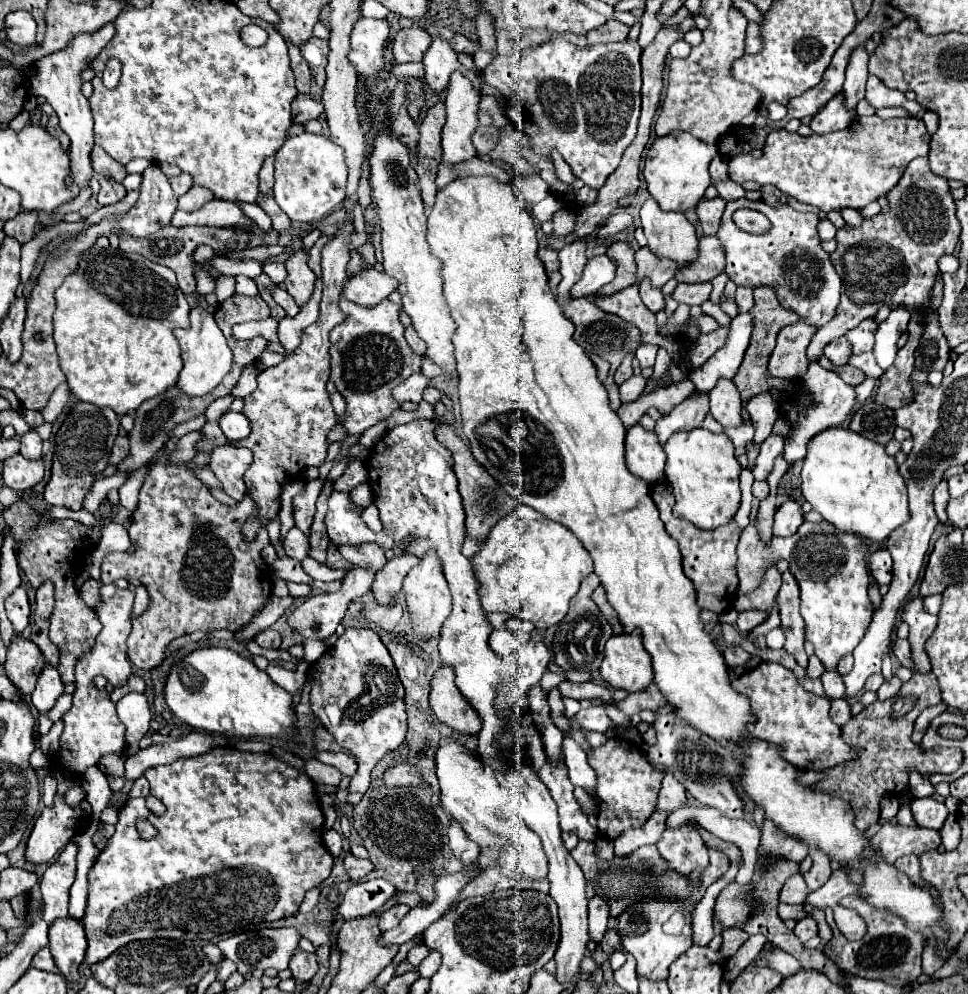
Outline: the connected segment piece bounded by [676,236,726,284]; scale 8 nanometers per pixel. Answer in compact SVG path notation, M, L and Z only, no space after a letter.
M716 236L700 238L698 252L700 252L700 256L692 266L684 266L676 272L678 282L690 282L690 284L710 282L724 270L726 256L722 250L722 242L718 242Z

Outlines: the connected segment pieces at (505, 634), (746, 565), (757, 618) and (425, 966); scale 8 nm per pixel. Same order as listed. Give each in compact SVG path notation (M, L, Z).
M500 628L500 630L494 630L494 632L492 632L492 636L490 636L490 646L492 646L492 650L494 650L498 656L508 656L508 654L512 654L512 652L520 646L520 640L518 640L518 636L514 636L510 630Z
M752 522L740 536L738 542L738 594L752 592L768 566L778 560L788 560L790 572L798 578L802 590L800 614L806 622L806 640L814 644L814 654L826 670L836 670L838 660L850 654L872 620L872 604L868 600L868 570L866 556L868 546L862 538L852 534L838 534L828 522L804 522L796 534L788 538L774 536L770 546L758 538L756 522Z
M746 610L746 612L738 614L736 626L738 626L738 630L742 634L750 634L752 628L756 628L758 624L762 624L766 618L768 618L768 614L762 612L762 610Z
M432 950L432 952L430 952L430 956L428 956L428 958L424 958L424 960L422 960L422 964L418 966L418 972L420 972L420 976L422 976L422 978L432 978L432 976L434 976L434 972L438 970L438 966L440 966L440 956L436 954L436 950Z

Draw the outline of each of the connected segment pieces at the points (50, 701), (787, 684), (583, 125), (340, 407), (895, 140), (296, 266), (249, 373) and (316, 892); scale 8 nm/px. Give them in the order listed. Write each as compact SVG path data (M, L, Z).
M46 664L46 668L42 670L38 684L32 692L32 704L40 714L48 714L54 708L54 704L62 692L64 692L64 684L60 680L58 670L52 668L50 664Z
M760 662L732 682L734 690L750 698L756 722L748 730L768 742L782 744L782 756L802 770L828 770L848 760L858 760L858 750L842 740L842 728L830 720L828 696L806 692L792 670L776 662Z
M554 38L546 44L524 48L508 56L496 56L480 76L488 86L502 92L506 98L506 116L512 120L516 118L516 128L528 136L530 150L546 158L550 158L552 150L558 150L576 178L586 186L600 190L606 178L618 168L624 150L636 138L642 84L640 54L642 48L634 40L576 48L564 38Z
M338 391L331 394L330 398L331 398L331 403L332 403L334 412L337 416L338 423L342 424L343 418L344 418L344 412L346 409L346 401Z
M876 114L874 116L856 116L852 120L852 124L844 130L832 132L832 134L824 134L824 136L800 136L798 132L788 132L784 128L780 130L772 130L766 136L766 144L762 148L762 156L754 158L752 154L738 154L732 156L728 160L728 178L742 184L746 180L758 182L760 186L764 184L772 184L778 190L782 190L786 196L794 194L794 198L802 204L810 204L816 206L822 212L830 212L830 210L840 210L844 206L850 208L862 208L870 202L874 202L876 198L884 196L888 190L892 190L902 172L906 170L906 164L912 162L918 156L928 156L930 150L930 134L924 126L922 120L918 118L892 118L892 120L882 120Z
M306 248L294 250L290 258L284 262L284 266L288 272L284 280L288 294L298 302L298 306L306 304L308 298L312 296L314 282L316 282L316 274L308 268L308 250Z
M250 366L246 370L242 370L236 386L234 386L234 392L232 396L234 398L244 398L246 394L250 394L250 390L256 390L256 376L258 376L258 368L256 366Z
M310 888L306 892L306 898L304 898L302 906L300 906L300 912L310 912L318 904L318 896L320 896L320 888Z

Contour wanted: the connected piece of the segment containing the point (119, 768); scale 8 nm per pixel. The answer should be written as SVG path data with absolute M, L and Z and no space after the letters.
M108 754L108 758L102 758L102 762L98 762L98 768L104 774L124 776L124 762L126 762L124 754Z

